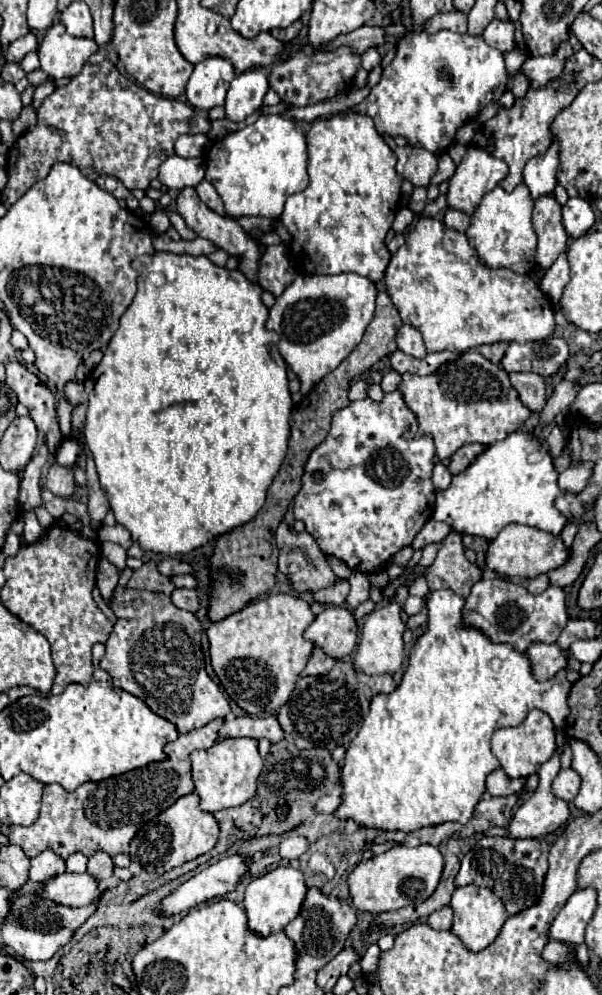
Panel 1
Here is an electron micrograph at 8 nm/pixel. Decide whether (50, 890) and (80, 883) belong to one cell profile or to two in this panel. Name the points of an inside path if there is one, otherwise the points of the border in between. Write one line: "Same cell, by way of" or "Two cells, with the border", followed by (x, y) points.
Same cell, by way of (59, 887)

